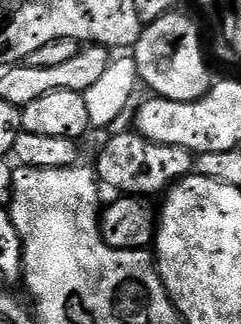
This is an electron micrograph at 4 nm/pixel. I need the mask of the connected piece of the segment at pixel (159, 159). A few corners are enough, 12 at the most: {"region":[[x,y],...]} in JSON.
{"region":[[137,132],[101,143],[96,177],[122,196],[170,189],[195,169],[184,148]]}

